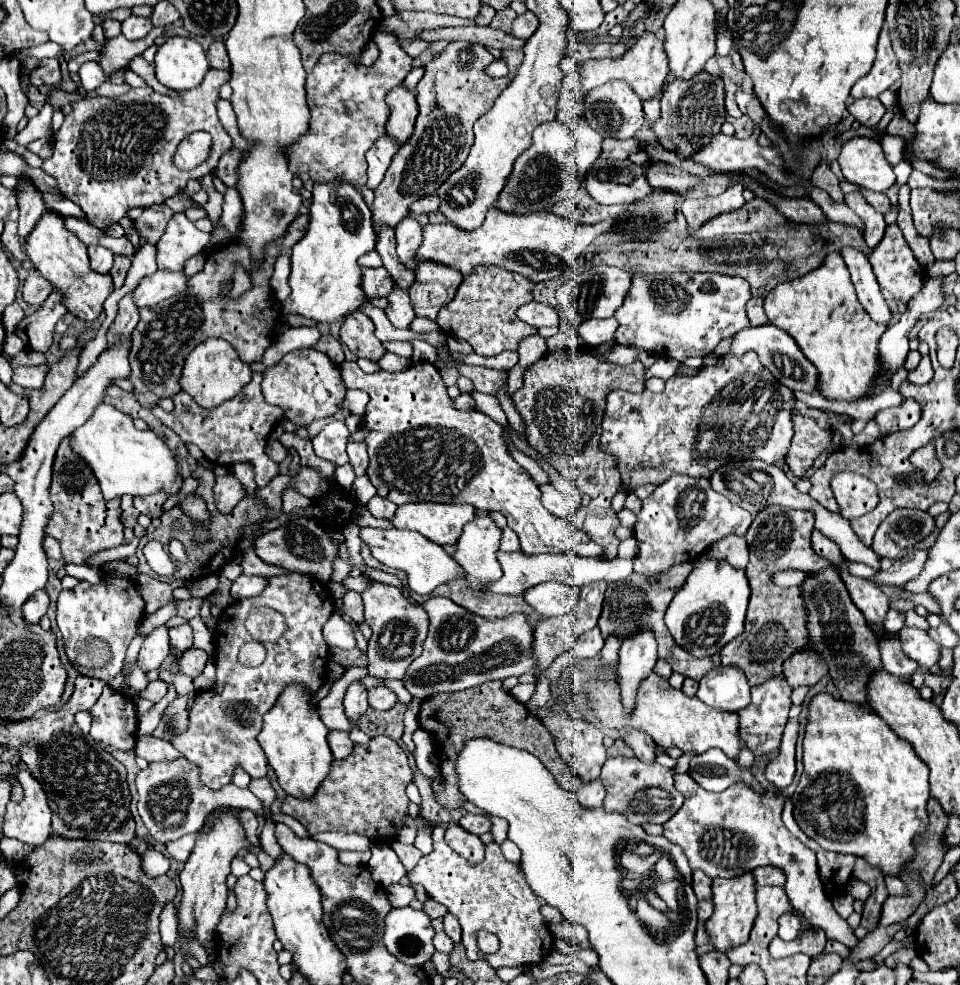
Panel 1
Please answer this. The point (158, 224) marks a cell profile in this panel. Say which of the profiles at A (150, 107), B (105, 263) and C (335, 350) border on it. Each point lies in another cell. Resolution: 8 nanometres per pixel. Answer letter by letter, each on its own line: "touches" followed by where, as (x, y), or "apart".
A: touches (154, 204)
B: apart
C: apart

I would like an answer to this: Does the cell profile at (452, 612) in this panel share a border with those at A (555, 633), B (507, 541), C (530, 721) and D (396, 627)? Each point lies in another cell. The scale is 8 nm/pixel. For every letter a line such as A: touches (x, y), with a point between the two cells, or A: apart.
A: touches (533, 648)
B: apart
C: touches (462, 689)
D: touches (423, 641)

